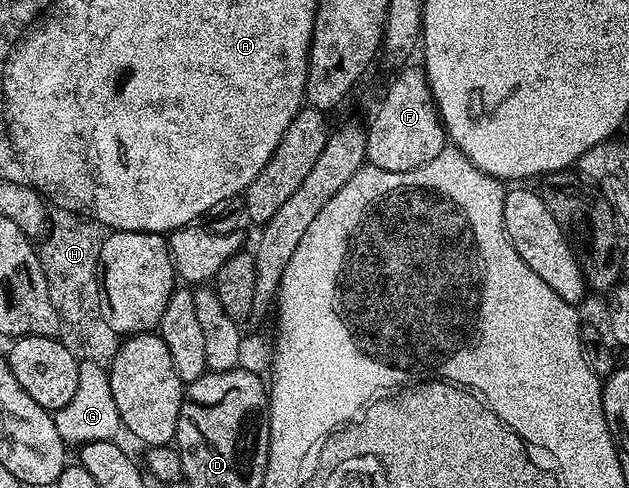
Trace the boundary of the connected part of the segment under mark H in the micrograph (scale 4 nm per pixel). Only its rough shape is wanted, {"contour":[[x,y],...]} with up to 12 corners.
{"contour":[[66,209],[38,252],[79,356],[108,367],[122,337],[100,310],[106,230]]}

